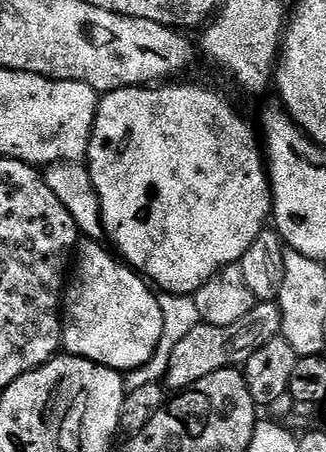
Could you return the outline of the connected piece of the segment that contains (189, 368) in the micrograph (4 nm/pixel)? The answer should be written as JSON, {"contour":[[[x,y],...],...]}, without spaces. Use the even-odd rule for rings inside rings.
{"contour":[[[275,301],[258,302],[255,309],[245,315],[245,319],[237,319],[237,323],[229,323],[229,327],[213,327],[200,323],[175,346],[165,376],[166,388],[182,391],[205,379],[205,375],[213,375],[213,371],[242,367],[253,355],[253,351],[261,351],[265,343],[280,336],[282,331],[281,311]]]}

